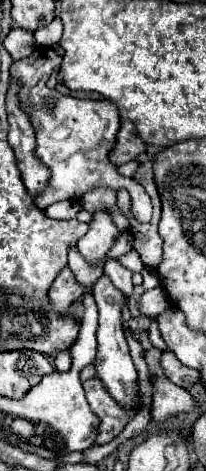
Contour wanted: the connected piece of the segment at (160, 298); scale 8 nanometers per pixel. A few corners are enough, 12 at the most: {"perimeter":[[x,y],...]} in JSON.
{"perimeter":[[164,287],[146,291],[140,313],[156,317],[170,307]]}

